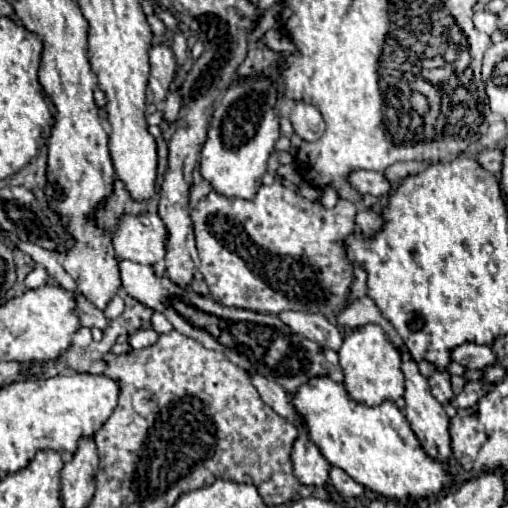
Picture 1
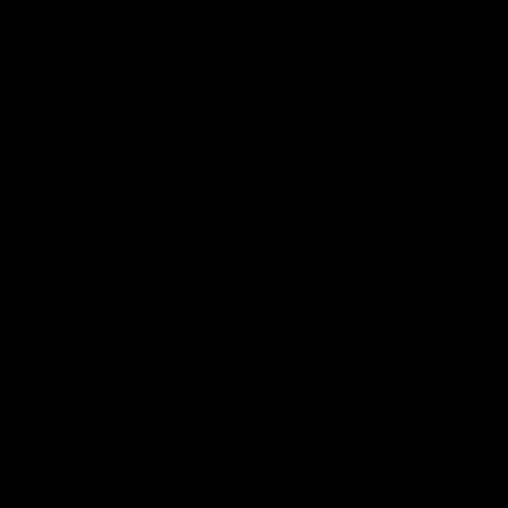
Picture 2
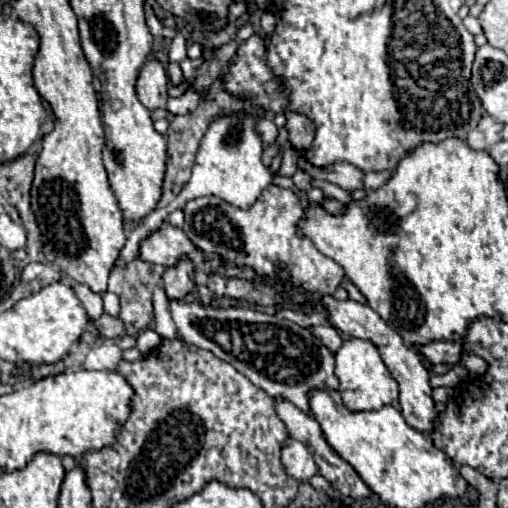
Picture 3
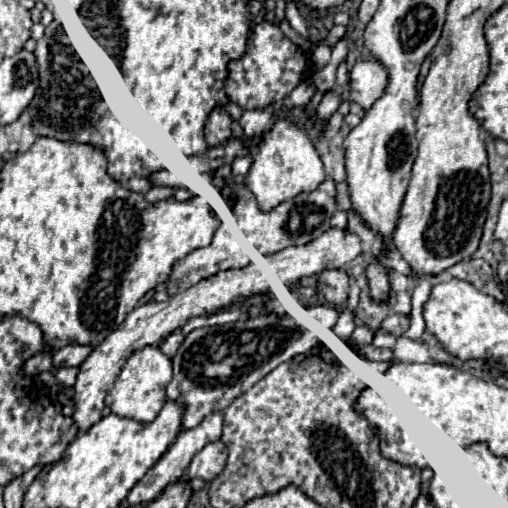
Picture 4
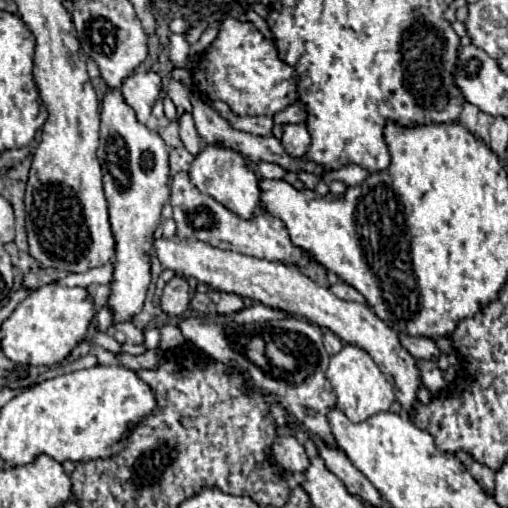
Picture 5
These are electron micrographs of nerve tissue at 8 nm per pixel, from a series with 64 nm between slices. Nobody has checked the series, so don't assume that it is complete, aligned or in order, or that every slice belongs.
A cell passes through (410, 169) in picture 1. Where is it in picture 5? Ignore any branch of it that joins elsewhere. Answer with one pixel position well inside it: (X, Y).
(353, 176)

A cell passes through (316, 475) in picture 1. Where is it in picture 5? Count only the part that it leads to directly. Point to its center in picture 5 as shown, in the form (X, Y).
(288, 452)

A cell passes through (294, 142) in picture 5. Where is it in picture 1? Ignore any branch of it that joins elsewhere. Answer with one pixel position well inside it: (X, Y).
(308, 123)

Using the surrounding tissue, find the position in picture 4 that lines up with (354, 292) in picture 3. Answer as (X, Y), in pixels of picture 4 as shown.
(148, 296)

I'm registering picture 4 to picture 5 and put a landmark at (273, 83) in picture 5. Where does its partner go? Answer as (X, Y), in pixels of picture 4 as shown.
(245, 74)

